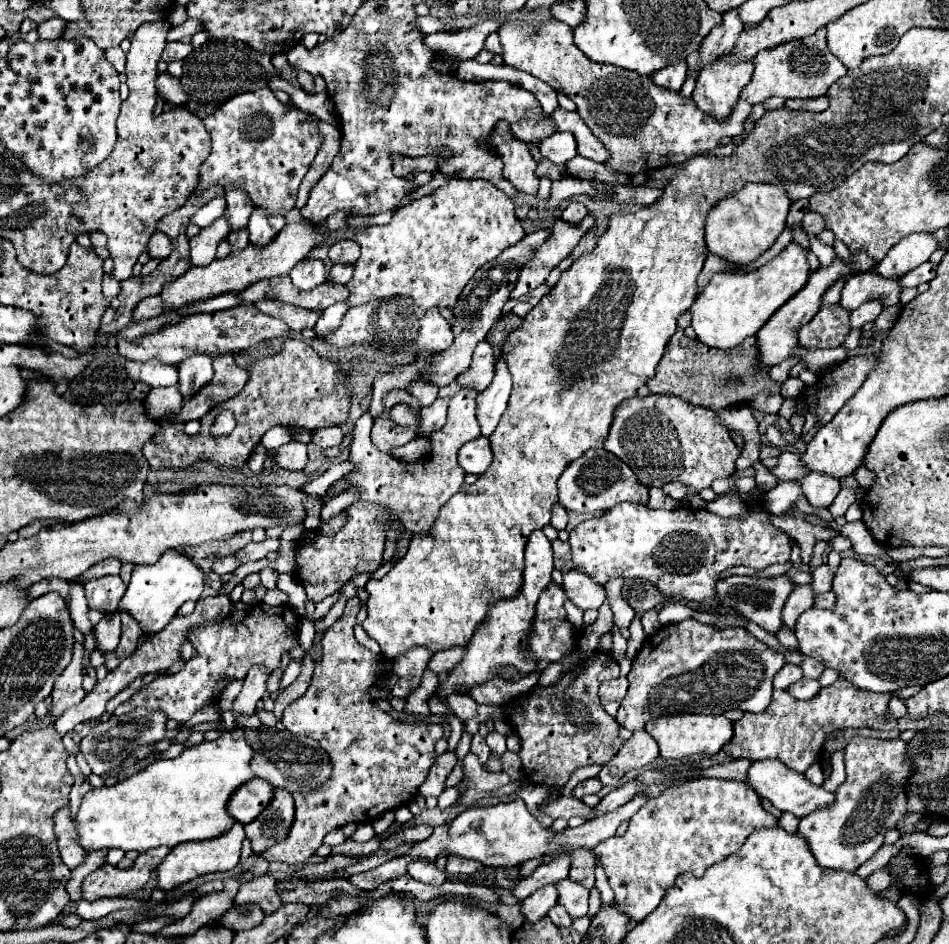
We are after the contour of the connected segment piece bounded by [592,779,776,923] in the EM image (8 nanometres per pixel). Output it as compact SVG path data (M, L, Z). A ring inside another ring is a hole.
M694 779L690 783L670 787L660 797L648 799L646 805L630 819L630 827L622 837L610 837L592 849L592 855L600 859L600 865L604 867L608 883L614 891L614 905L632 921L640 923L658 907L660 899L674 885L678 875L690 871L700 877L710 865L734 855L744 845L748 835L752 835L752 831L776 827L776 817L760 805L761 798L752 787L726 779Z

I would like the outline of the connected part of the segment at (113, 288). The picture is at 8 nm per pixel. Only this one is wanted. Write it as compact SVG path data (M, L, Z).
M106 275L104 283L102 283L102 293L104 293L104 297L106 298L106 306L110 307L112 297L116 297L120 293L120 283L112 275Z

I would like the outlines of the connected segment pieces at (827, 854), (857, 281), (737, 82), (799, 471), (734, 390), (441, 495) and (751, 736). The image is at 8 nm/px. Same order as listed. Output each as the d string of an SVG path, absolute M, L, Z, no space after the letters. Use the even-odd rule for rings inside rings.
M852 737L846 751L846 783L836 791L836 801L832 807L814 811L806 815L800 825L798 833L806 839L816 863L826 869L844 869L854 871L862 863L866 863L884 843L884 833L890 827L896 827L896 821L906 815L906 795L904 795L904 783L912 775L912 767L908 763L906 755L906 743L902 739L864 739L864 737Z
M858 273L846 279L838 305L846 311L854 311L866 301L880 301L884 307L890 307L898 303L900 291L898 279L884 279L878 273Z
M720 57L714 63L708 63L698 79L696 89L692 93L692 99L698 109L712 115L716 121L730 119L738 99L740 91L750 83L752 77L752 61L742 63L724 63L726 59Z
M786 451L780 455L778 465L772 469L772 473L782 481L790 481L790 479L800 479L808 475L808 469L800 463L800 455Z
M680 329L668 341L658 371L648 381L648 387L654 393L680 395L694 405L704 405L710 409L722 409L732 403L746 403L760 391L780 391L780 385L774 383L770 375L758 365L756 337L744 339L744 343L732 351L716 351L714 347L704 347L704 343L686 337ZM726 381L736 381L738 387L728 387Z
M462 389L450 399L448 421L442 427L444 433L442 431L434 433L430 437L430 441L434 445L432 453L426 455L424 459L418 459L412 463L398 461L398 459L390 457L388 453L378 451L372 445L372 441L370 441L372 417L368 411L354 425L354 439L350 445L350 463L354 463L354 469L344 477L346 479L344 491L356 489L360 493L358 501L368 501L368 503L374 503L374 505L386 509L386 515L384 515L384 521L388 523L386 531L390 529L390 525L394 521L400 521L404 525L404 529L400 531L396 541L400 541L404 537L414 537L414 535L428 535L440 513L440 507L454 493L460 491L466 471L458 465L458 451L466 441L472 441L480 435L480 425L476 419L476 395L478 395L478 391L474 391L474 389Z
M838 679L830 687L824 687L820 695L810 701L798 701L788 691L776 689L772 703L764 713L744 713L744 717L734 723L732 743L728 743L724 751L734 759L778 759L788 769L804 773L812 763L820 759L826 735L836 729L896 729L898 721L886 719L888 701L890 695L872 695L870 691L860 691L858 687L846 683L846 679Z

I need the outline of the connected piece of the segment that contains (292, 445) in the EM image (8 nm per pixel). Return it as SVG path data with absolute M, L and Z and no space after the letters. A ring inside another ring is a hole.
M290 441L288 445L280 447L274 455L276 467L280 469L288 469L288 471L302 471L304 465L308 463L308 453L306 453L306 445L300 441Z

